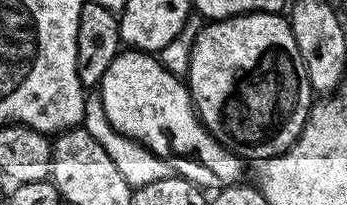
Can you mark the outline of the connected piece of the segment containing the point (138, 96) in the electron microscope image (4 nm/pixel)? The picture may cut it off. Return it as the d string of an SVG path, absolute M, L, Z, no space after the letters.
M135 49L121 50L120 54L114 57L114 61L110 61L110 69L106 69L106 77L102 77L98 94L102 97L108 123L115 131L136 139L143 147L149 147L158 157L167 159L179 178L188 179L201 189L235 187L243 180L240 178L244 175L245 160L233 151L227 151L205 129L196 113L191 91L182 82L181 76L170 73L161 65L155 54Z

